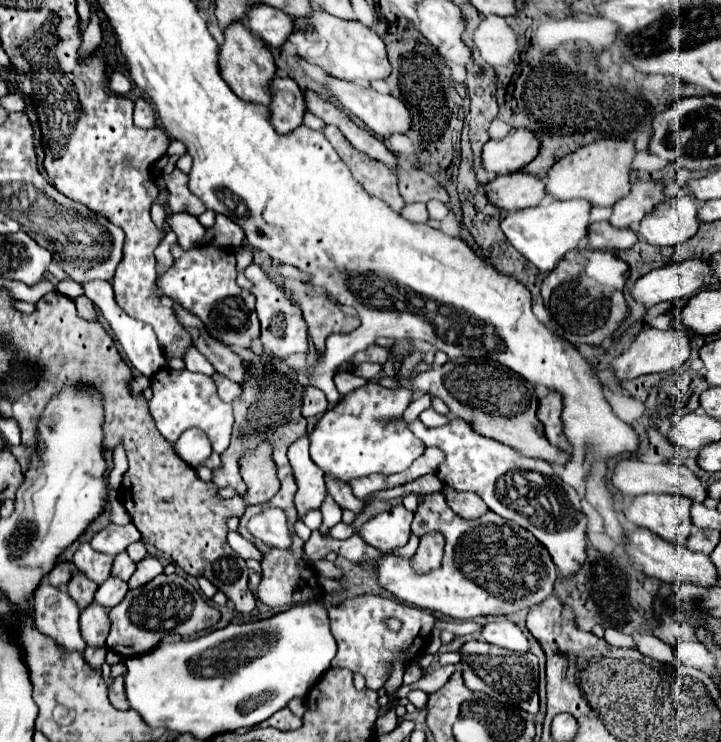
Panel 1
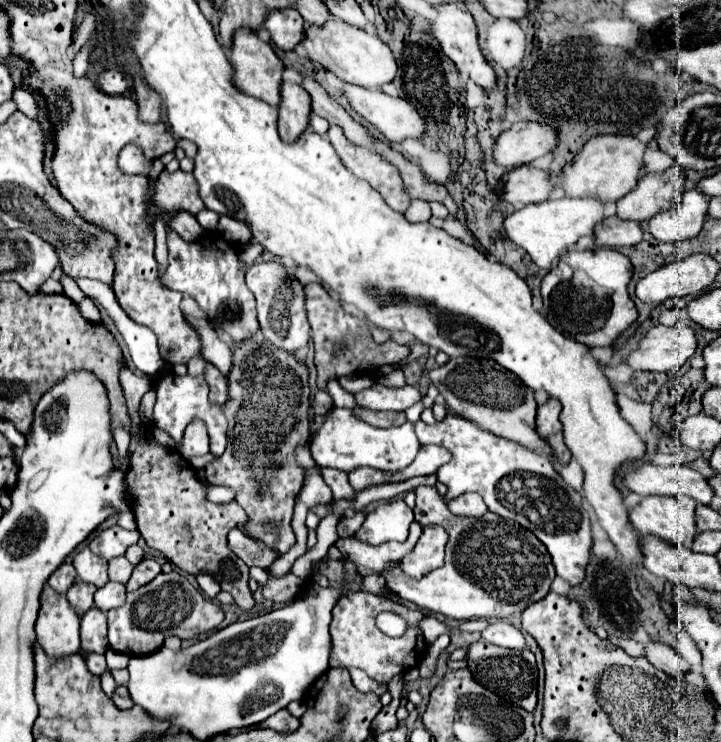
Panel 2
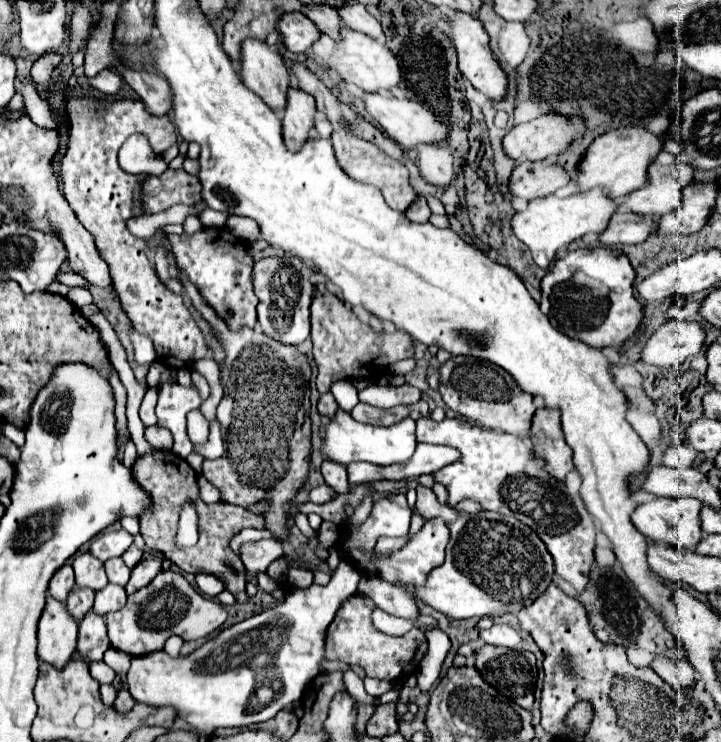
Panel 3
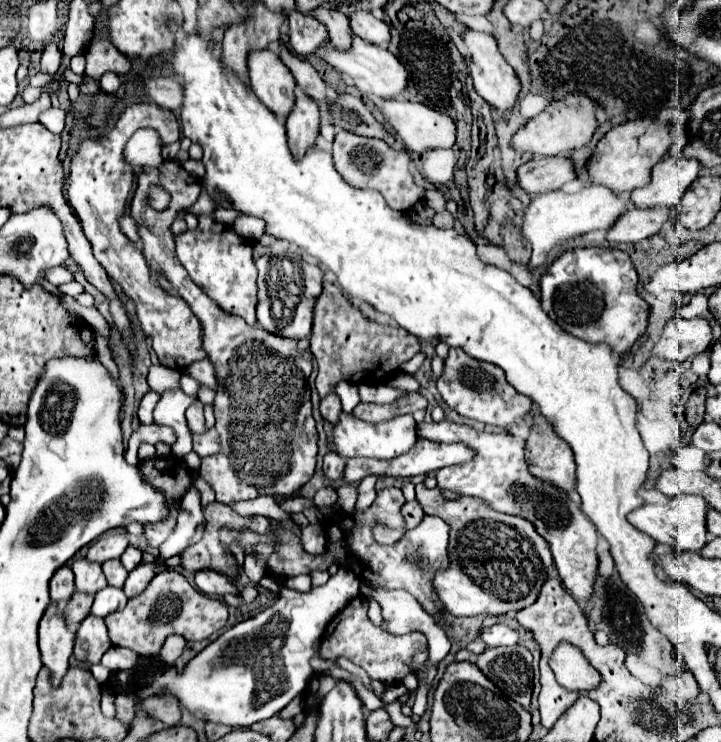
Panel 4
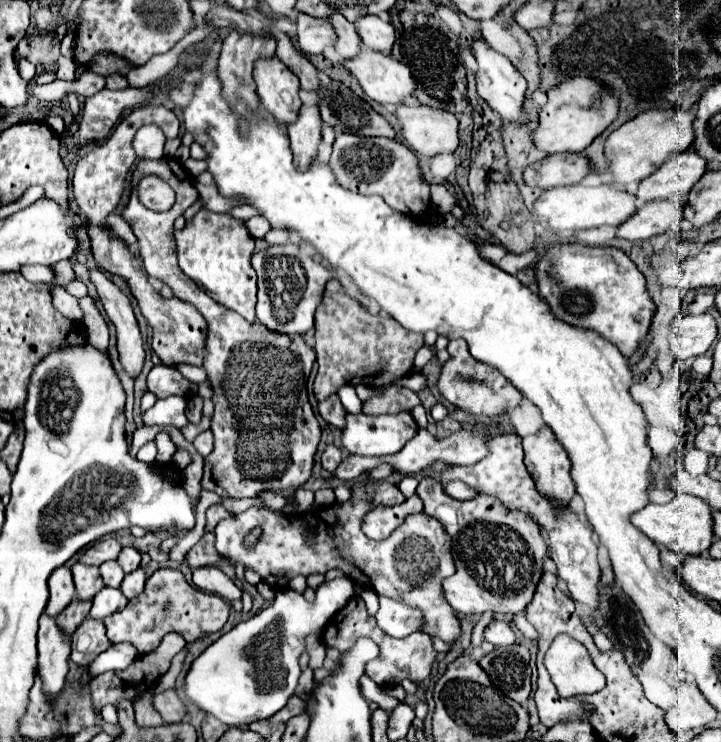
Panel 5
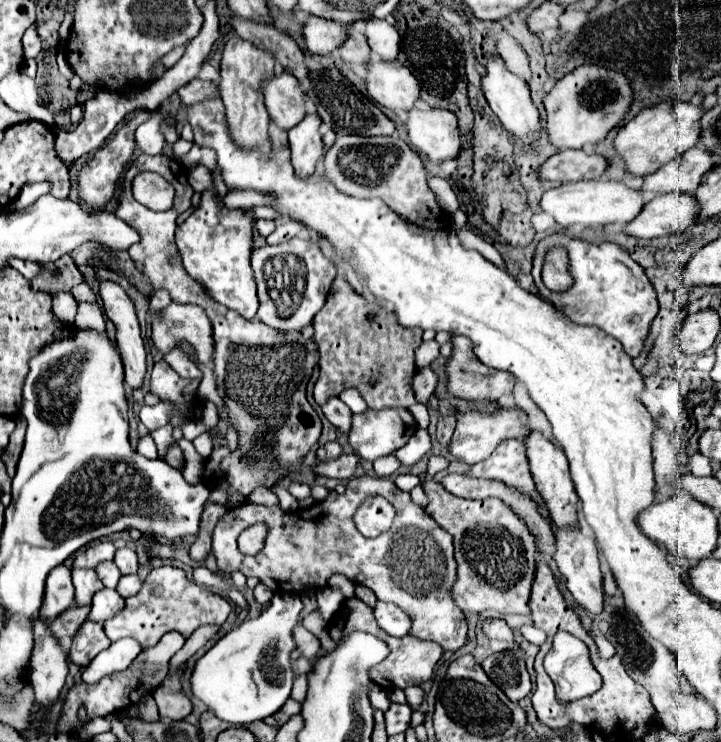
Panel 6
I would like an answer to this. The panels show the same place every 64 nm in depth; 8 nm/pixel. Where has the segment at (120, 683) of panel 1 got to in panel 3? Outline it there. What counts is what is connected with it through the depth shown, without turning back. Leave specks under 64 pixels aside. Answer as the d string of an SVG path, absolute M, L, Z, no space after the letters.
M118 690L118 696L116 696L116 702L114 702L114 708L118 710L118 712L128 712L128 710L132 710L132 706L134 706L136 702L134 702L134 698L130 696L130 692L128 690Z

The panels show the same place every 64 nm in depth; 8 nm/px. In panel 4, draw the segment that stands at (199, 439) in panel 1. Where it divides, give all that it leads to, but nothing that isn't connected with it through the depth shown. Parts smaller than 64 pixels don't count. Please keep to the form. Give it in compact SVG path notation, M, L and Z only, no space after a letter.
M194 402L194 404L186 410L186 420L188 420L188 428L190 428L192 434L202 434L202 432L206 432L204 414L202 414L202 402Z

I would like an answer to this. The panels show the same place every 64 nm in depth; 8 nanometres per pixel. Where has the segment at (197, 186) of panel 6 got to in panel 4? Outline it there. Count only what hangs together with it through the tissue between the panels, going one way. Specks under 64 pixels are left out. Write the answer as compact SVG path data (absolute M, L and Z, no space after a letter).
M204 182L202 183L202 192L196 200L196 204L194 206L191 206L189 209L183 209L181 210L177 218L178 219L184 219L184 216L186 215L186 212L192 212L192 214L196 214L196 216L204 216L204 214L210 214L212 210L216 210L216 204L210 200L210 196L206 194L206 184Z

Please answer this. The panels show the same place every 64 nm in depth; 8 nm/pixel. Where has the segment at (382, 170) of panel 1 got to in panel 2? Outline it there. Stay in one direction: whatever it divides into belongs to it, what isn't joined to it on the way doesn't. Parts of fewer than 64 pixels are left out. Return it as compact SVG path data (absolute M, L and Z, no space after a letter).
M330 126L326 136L332 142L332 146L336 148L344 166L356 178L366 180L372 188L376 188L376 192L382 194L382 198L386 200L386 204L390 208L394 208L396 212L404 212L408 208L410 198L404 192L398 170L390 162L386 162L380 154L372 154L364 148L354 146L352 142L348 142L344 132L340 132L340 128L336 128L336 126Z

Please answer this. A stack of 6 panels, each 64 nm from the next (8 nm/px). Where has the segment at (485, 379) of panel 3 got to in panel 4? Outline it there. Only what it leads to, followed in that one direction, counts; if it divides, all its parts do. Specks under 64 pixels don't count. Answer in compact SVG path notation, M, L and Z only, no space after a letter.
M456 348L450 350L450 356L444 362L444 374L438 380L438 390L444 402L460 416L478 420L482 424L500 426L506 430L512 430L518 424L518 420L532 410L532 400L528 400L528 396L516 392L516 388L508 384L502 368L470 358Z

